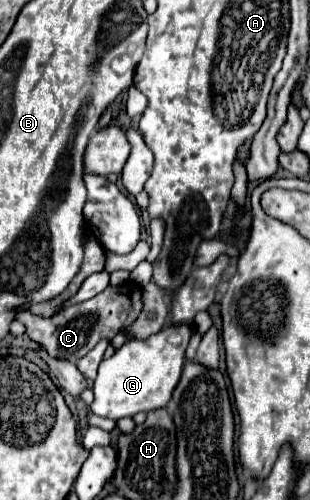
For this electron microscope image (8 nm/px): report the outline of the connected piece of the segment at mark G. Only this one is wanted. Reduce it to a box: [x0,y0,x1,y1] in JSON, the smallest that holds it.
[91,325,191,419]

